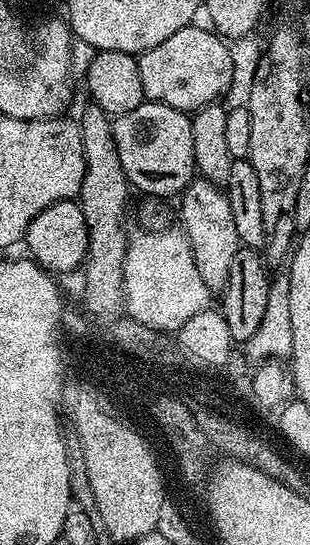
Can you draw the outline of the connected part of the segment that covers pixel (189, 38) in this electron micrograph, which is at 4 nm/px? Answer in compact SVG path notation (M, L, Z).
M194 22L183 30L175 30L167 42L159 42L151 50L137 56L139 66L139 79L143 82L143 94L146 101L154 104L166 104L180 112L190 114L198 112L203 106L218 103L221 95L233 84L233 52L228 43L216 32L208 27L200 28L200 23Z

